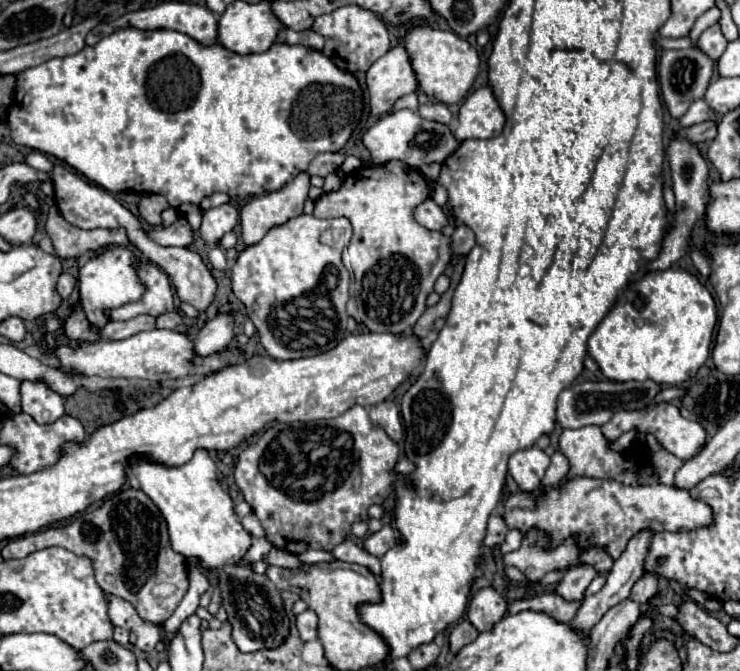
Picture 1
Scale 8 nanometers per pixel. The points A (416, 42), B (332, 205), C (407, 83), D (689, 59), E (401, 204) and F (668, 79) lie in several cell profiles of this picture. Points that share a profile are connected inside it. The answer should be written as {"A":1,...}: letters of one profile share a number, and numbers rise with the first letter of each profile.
{"A":1,"B":2,"C":3,"D":4,"E":2,"F":4}

